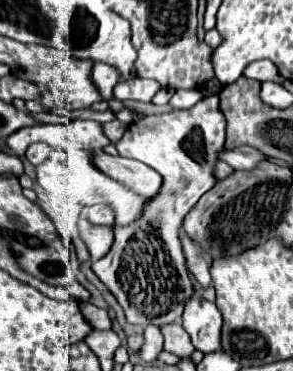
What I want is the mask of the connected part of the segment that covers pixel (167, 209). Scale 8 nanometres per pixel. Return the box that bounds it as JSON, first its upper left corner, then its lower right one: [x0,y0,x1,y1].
[88,94,226,328]

